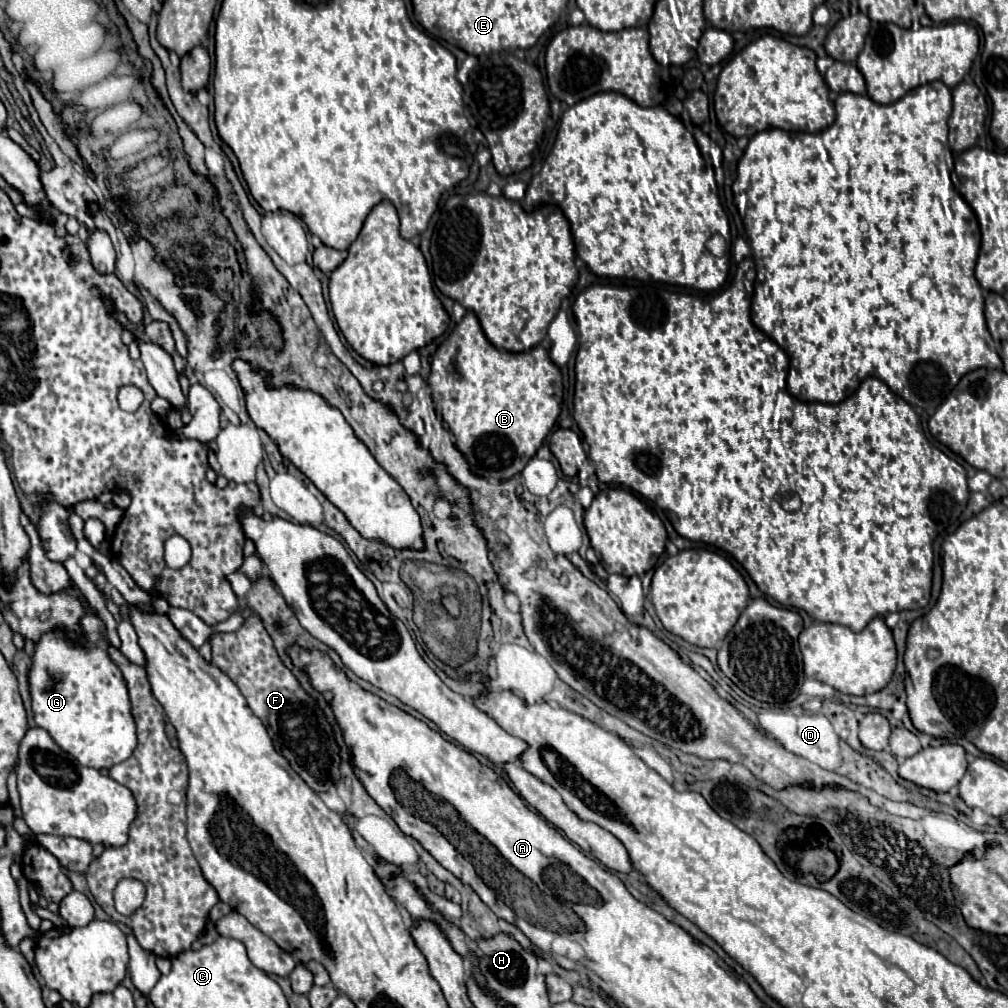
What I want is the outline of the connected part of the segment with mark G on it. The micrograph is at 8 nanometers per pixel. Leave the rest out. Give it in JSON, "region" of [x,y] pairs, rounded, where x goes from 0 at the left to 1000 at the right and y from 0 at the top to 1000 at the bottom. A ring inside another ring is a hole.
{"region":[[[82,609],[78,621],[84,629],[82,639],[68,635],[63,621],[55,621],[35,637],[33,659],[27,669],[29,688],[37,720],[45,722],[59,742],[76,752],[80,760],[102,764],[132,748],[136,740],[134,712],[122,669],[106,647],[104,619],[94,609]]]}

